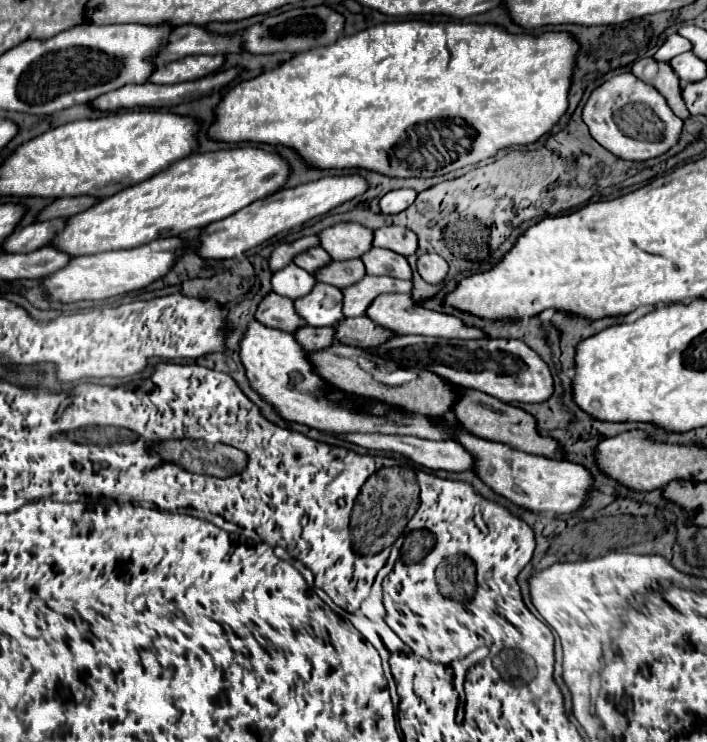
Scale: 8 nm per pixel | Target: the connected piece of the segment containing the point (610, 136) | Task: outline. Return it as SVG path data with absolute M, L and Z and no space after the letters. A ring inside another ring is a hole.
M632 73L616 75L600 85L584 107L584 123L590 127L592 137L608 151L628 161L646 161L664 155L680 141L684 121L668 109L664 97L648 83L640 81Z

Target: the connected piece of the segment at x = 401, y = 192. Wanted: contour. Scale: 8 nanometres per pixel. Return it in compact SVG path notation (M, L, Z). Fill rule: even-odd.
M398 189L398 191L390 191L380 199L380 211L384 215L394 215L404 211L414 199L416 199L416 191L414 189Z

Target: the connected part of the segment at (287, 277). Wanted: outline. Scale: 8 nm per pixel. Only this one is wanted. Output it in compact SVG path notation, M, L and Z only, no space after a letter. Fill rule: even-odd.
M294 263L276 271L271 279L272 291L292 301L296 297L304 297L306 293L310 293L312 285L316 285L316 279L310 273L304 273L304 269L300 269Z

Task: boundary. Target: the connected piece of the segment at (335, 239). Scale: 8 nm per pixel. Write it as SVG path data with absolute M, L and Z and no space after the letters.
M338 223L320 233L320 245L336 261L362 257L372 247L374 231L358 223Z

